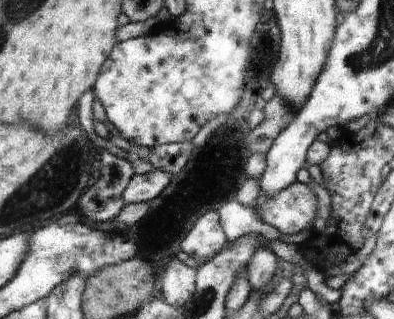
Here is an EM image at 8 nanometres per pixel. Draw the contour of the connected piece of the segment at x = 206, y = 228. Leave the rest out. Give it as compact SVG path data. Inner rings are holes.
M211 210L196 220L192 230L181 242L181 250L192 255L194 261L198 261L201 266L218 255L228 243L218 213Z

